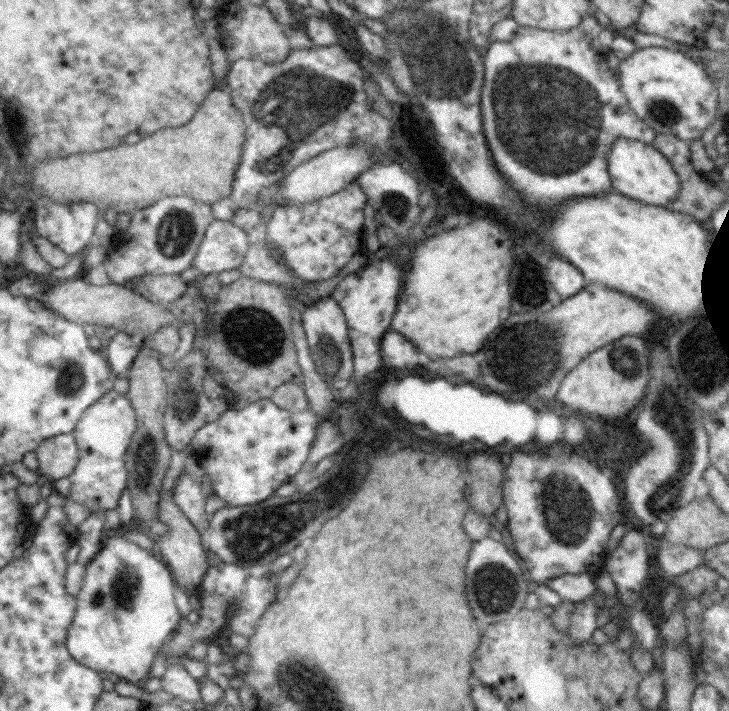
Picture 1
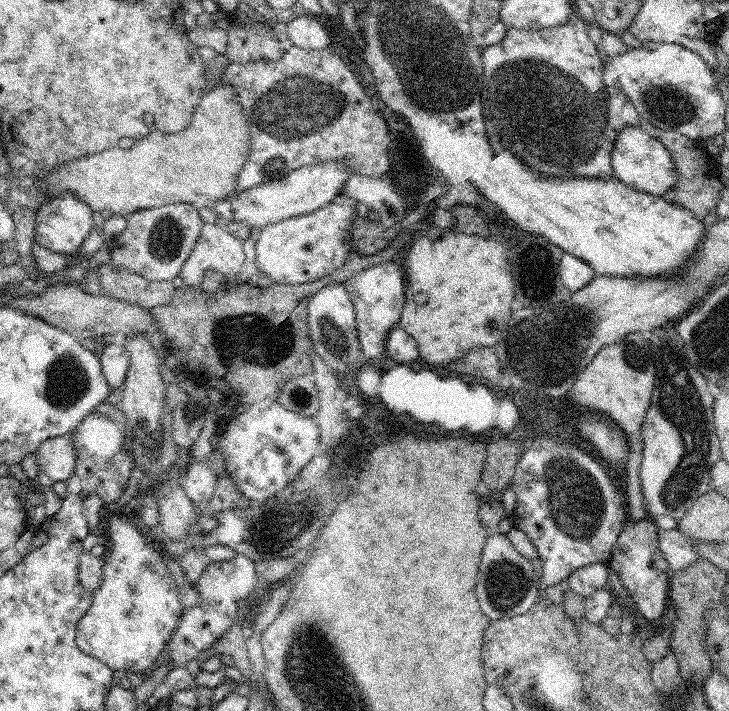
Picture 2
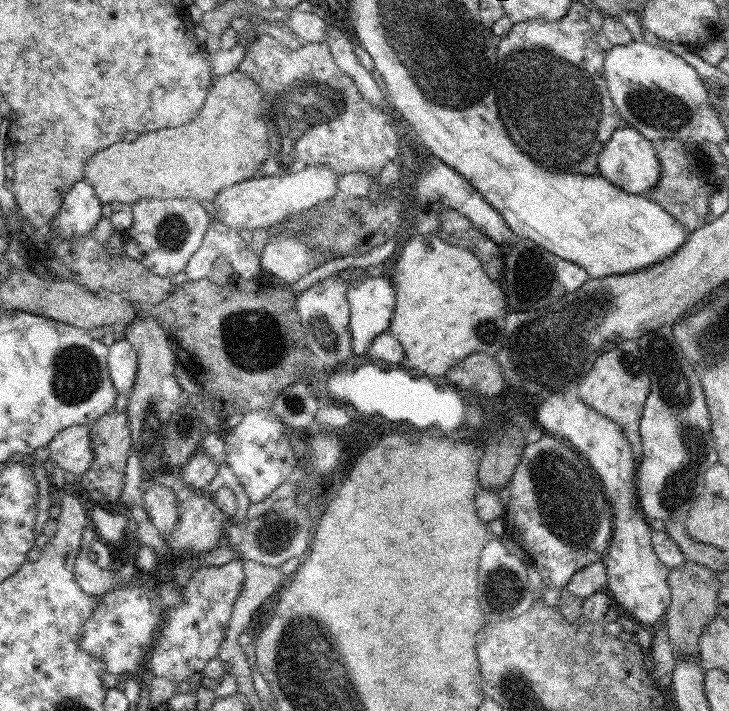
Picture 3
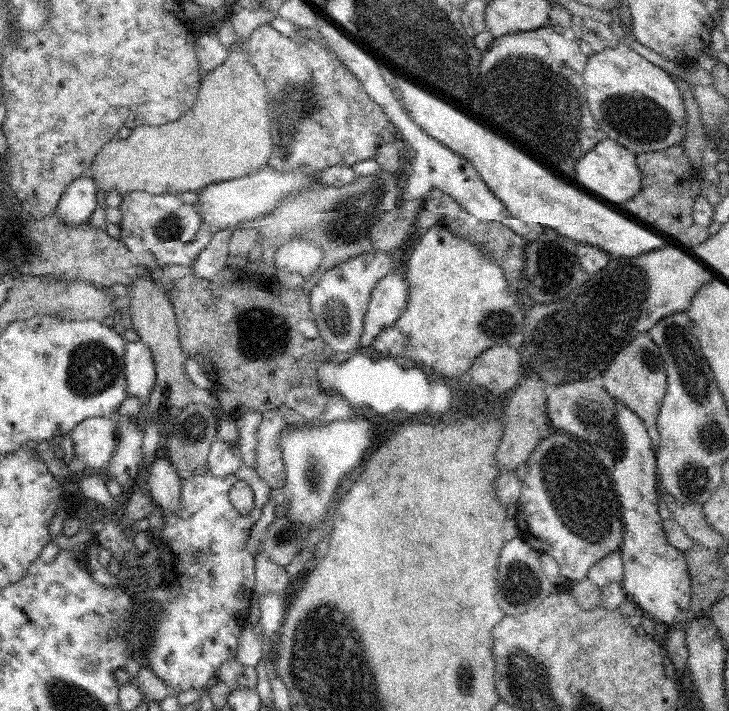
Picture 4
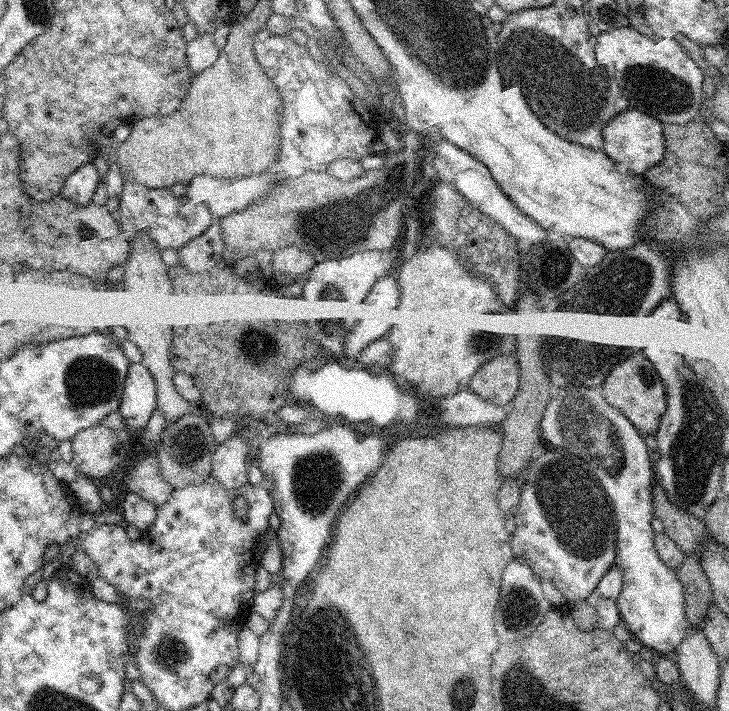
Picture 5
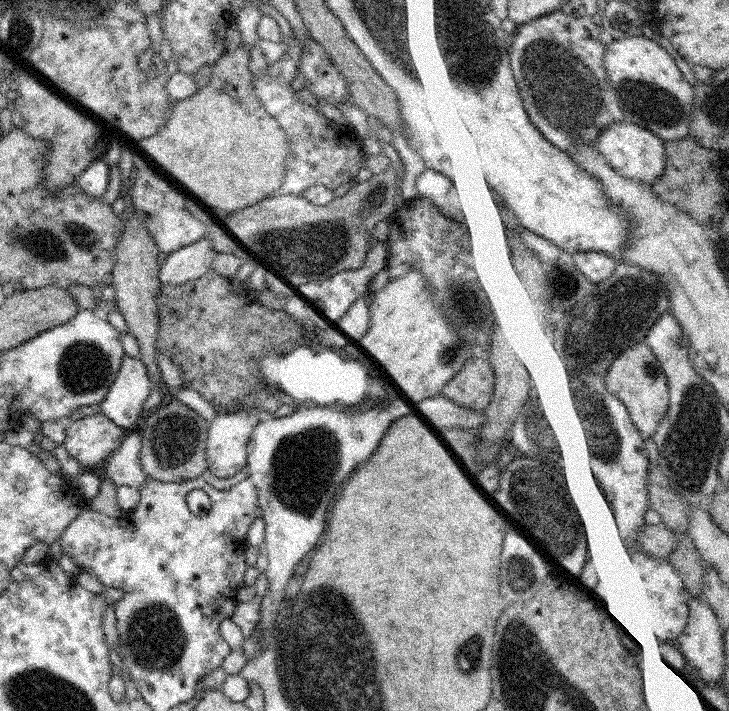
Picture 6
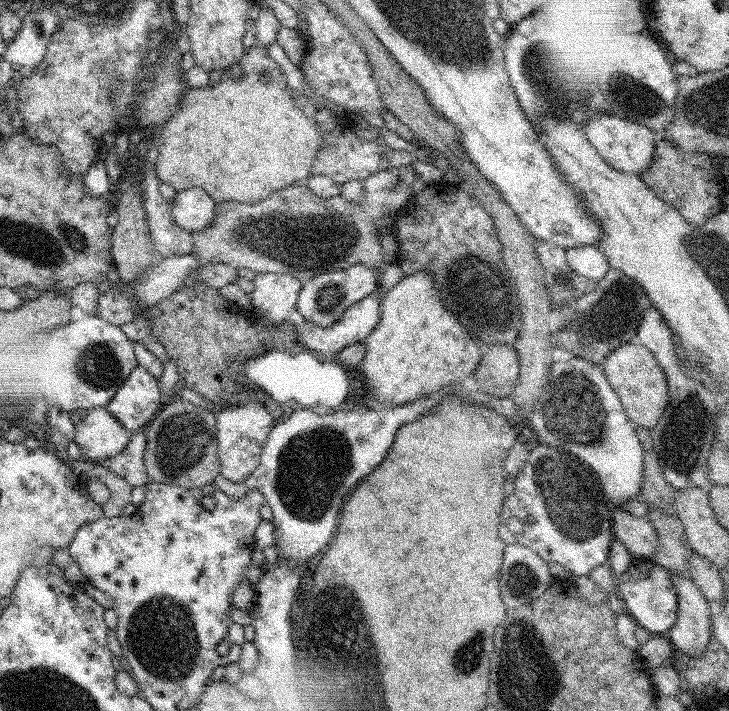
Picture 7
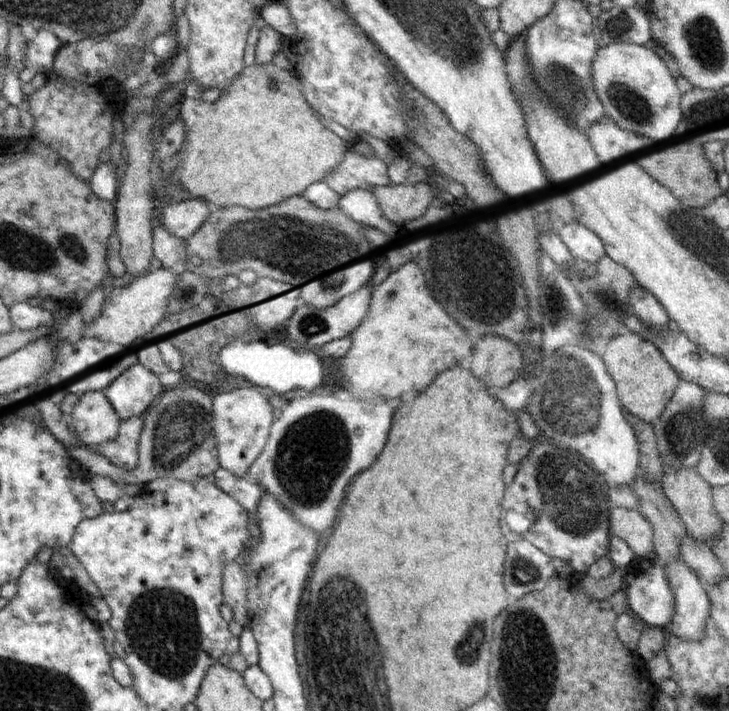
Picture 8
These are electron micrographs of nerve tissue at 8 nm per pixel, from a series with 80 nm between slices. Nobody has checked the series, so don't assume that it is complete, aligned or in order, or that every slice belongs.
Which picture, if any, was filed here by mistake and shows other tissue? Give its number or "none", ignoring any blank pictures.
none

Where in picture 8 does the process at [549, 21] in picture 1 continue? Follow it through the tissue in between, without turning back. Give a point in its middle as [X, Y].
[530, 1]

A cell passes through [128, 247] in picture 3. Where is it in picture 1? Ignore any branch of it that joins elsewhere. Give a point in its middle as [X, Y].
[163, 239]

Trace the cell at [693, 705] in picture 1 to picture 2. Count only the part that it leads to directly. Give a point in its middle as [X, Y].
[718, 692]

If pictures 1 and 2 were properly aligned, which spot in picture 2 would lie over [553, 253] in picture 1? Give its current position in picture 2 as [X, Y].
[560, 248]

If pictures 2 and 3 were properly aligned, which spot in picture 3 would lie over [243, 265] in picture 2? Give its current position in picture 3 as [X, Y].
[250, 260]

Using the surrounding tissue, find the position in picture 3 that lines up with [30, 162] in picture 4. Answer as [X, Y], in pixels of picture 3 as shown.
[36, 165]

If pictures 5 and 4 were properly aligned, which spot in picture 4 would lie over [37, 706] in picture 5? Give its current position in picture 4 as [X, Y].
[40, 688]

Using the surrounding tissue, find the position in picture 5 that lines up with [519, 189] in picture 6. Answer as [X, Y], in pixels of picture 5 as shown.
[520, 175]

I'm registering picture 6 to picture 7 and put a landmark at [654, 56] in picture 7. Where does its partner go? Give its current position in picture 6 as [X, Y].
[660, 57]

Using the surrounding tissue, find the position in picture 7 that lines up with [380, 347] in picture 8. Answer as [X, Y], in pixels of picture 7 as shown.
[385, 360]

